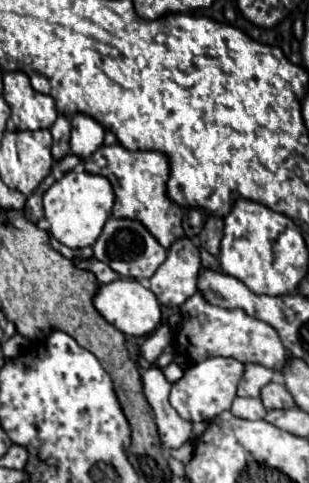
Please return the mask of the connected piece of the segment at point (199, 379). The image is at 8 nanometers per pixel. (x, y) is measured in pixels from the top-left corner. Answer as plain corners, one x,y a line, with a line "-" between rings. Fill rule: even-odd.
212,357
184,371
184,377
172,385
170,405
178,411
178,415
190,423
210,421
222,411
230,409
236,397
236,385
244,373
244,365
230,357

